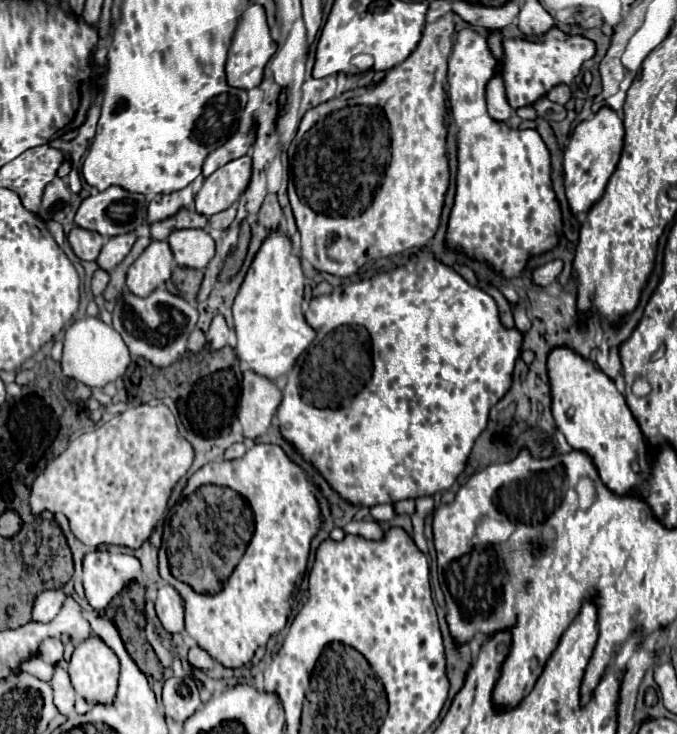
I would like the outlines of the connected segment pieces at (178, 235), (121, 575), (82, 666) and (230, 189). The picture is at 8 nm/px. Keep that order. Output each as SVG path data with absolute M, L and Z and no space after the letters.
M176 230L168 236L168 244L172 248L176 264L182 268L204 270L214 256L214 240L206 230Z
M110 550L86 554L82 582L94 610L104 610L130 580L140 580L140 562L134 556Z
M90 636L82 644L76 646L74 656L68 664L68 674L72 680L74 690L88 702L88 704L104 704L110 706L116 698L118 690L118 674L120 674L120 664L116 654L96 636Z
M244 156L224 164L214 174L210 174L196 194L196 212L202 216L212 216L230 208L248 186L250 162L250 156Z

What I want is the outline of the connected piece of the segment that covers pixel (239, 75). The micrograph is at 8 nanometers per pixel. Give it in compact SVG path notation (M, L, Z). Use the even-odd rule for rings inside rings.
M252 4L244 10L244 14L240 16L238 28L234 32L232 38L232 46L228 50L228 62L226 62L226 78L228 84L234 88L242 88L242 90L250 90L256 88L262 82L262 72L266 62L270 60L270 56L276 52L276 42L270 36L268 24L266 24L266 16L264 16L264 8L258 4Z

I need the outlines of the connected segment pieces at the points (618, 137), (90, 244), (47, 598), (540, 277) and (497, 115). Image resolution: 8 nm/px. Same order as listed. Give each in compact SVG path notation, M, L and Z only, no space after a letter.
M600 108L594 114L594 118L580 122L576 126L576 130L570 138L570 144L564 152L564 160L562 160L566 200L568 200L570 212L574 216L588 212L592 208L592 204L602 198L608 178L616 170L616 164L618 164L618 158L622 152L622 140L624 140L622 120L610 108Z
M74 226L68 234L68 242L80 260L96 260L104 246L104 238L98 232L90 232L78 226Z
M44 590L36 596L34 610L32 610L32 620L40 622L50 622L58 612L64 602L64 592L62 590Z
M552 260L548 264L542 264L542 266L536 266L532 270L532 280L540 286L548 286L550 282L556 280L556 276L560 274L562 270L562 260Z
M500 76L492 78L488 82L488 88L486 88L486 100L488 100L488 114L496 120L496 122L508 122L508 118L512 116L512 108L506 100L506 94L504 94L504 84L500 80Z

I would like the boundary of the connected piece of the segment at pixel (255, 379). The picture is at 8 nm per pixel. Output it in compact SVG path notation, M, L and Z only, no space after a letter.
M252 370L244 372L242 386L244 390L238 412L242 436L256 440L268 432L272 418L280 406L282 394L272 380L264 380L264 376L256 376Z

